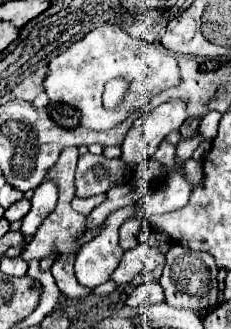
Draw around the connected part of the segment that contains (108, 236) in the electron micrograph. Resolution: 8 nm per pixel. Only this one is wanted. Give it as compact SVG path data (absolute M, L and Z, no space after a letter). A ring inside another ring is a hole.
M130 204L124 208L114 210L102 224L102 230L86 244L82 244L74 274L78 276L78 282L86 288L96 288L104 284L112 272L118 268L118 262L122 258L122 248L118 246L118 229L132 215L136 214L138 204Z

